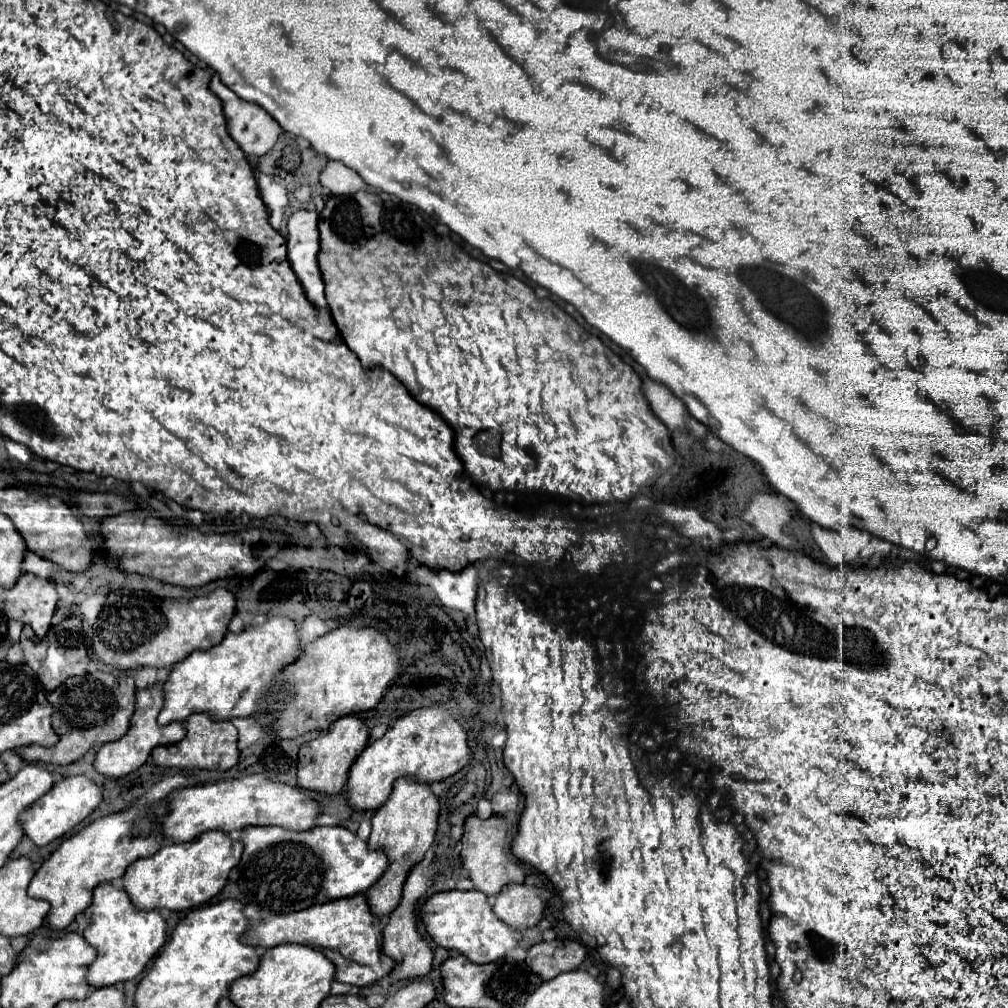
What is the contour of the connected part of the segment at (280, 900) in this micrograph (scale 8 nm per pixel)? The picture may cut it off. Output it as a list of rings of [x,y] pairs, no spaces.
[[[245,827],[239,841],[245,847],[239,863],[239,889],[247,905],[255,905],[265,913],[293,913],[317,903],[353,897],[367,891],[387,867],[387,857],[381,851],[371,851],[367,843],[345,827],[313,827],[301,833],[287,831],[283,827]]]

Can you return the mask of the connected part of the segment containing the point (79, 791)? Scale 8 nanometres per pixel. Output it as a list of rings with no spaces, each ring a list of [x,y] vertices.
[[[65,777],[65,779],[57,781],[49,793],[45,793],[31,807],[27,807],[19,815],[19,823],[23,827],[23,833],[35,845],[43,847],[43,845],[49,845],[51,841],[63,837],[65,833],[69,833],[75,825],[79,825],[87,815],[91,815],[99,807],[101,799],[103,799],[101,789],[91,779],[87,779],[87,777]]]

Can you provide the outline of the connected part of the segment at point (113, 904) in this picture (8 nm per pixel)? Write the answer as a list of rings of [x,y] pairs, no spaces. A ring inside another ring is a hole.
[[[103,883],[93,893],[93,903],[85,911],[85,941],[95,947],[97,959],[87,969],[87,985],[99,989],[119,981],[135,979],[165,943],[165,921],[159,911],[137,911],[123,889]]]

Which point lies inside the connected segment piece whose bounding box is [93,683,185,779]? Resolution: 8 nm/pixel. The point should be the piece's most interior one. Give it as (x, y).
(119, 758)

